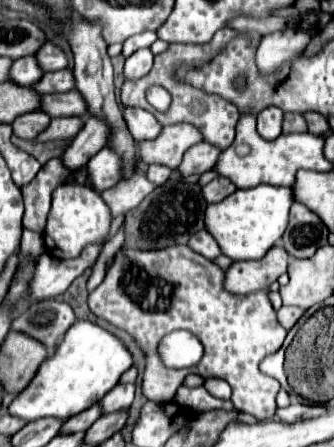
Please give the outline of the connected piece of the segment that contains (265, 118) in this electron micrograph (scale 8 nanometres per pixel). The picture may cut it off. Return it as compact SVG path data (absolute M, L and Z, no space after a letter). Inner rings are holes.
M270 106L258 114L258 134L264 140L276 140L282 134L282 118L284 112L276 106Z

